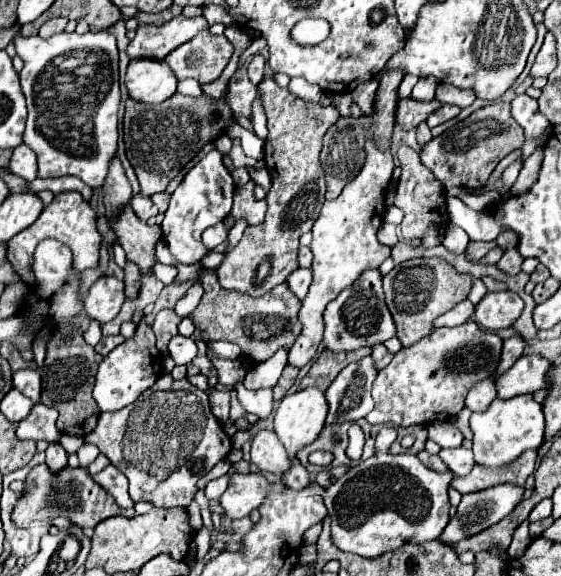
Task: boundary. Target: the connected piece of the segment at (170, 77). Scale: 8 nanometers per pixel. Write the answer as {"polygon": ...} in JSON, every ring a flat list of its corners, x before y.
{"polygon":[[132,59,126,73,126,89,134,101,162,103,176,93,176,77,164,61]]}

